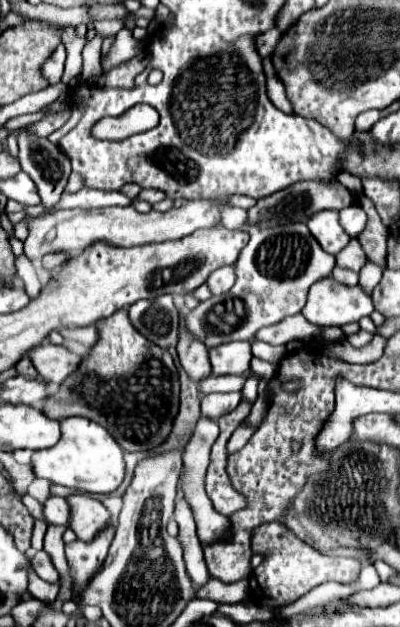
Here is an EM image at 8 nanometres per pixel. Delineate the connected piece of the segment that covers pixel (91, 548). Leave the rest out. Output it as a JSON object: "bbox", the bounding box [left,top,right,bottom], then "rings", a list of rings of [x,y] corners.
{"bbox":[66,525,114,589],"rings":[[[110,525],[110,529],[104,529],[90,543],[76,539],[74,543],[66,545],[66,559],[68,559],[70,575],[74,579],[74,587],[82,589],[90,583],[90,579],[94,577],[94,573],[100,569],[102,561],[106,559],[112,537],[114,537],[114,527]]]}

